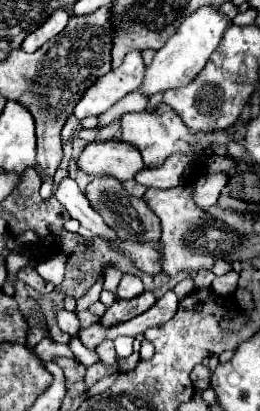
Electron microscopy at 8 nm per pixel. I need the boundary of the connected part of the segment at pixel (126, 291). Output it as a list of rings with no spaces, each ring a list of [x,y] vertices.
[[[125,274],[119,282],[119,288],[117,288],[117,294],[121,300],[129,300],[129,298],[135,298],[139,296],[141,292],[145,292],[141,280],[137,276],[131,276],[131,274]]]

